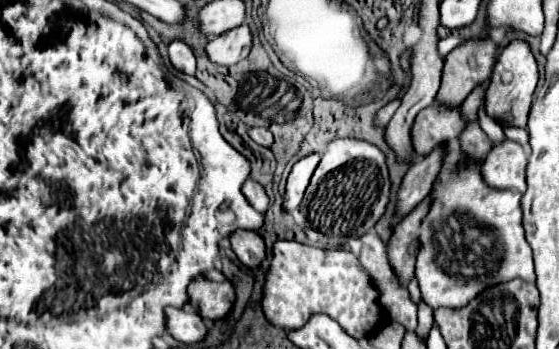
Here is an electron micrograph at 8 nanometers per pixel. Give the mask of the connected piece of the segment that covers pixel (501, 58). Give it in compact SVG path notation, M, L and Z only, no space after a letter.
M512 41L508 47L502 49L502 53L498 55L498 61L494 65L494 71L490 77L490 87L488 87L486 99L484 99L486 115L500 121L502 125L526 127L530 103L534 99L536 81L538 81L538 69L536 69L536 59L534 59L530 47L524 41Z

